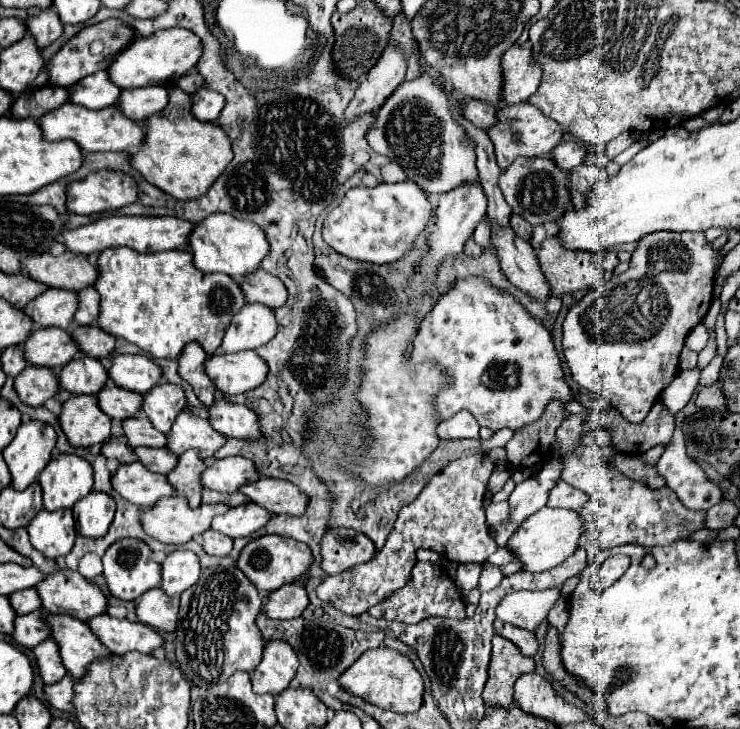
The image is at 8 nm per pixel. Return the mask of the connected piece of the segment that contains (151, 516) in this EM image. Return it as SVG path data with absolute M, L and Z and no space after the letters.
M170 496L160 498L142 516L142 526L146 534L164 544L184 544L194 536L200 536L210 528L216 516L214 504L202 504L192 510L186 498Z

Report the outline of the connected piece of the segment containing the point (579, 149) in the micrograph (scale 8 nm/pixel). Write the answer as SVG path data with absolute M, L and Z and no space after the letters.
M568 140L568 142L562 142L558 144L554 150L552 150L552 158L556 160L558 166L562 168L576 168L580 164L584 164L586 160L586 148L574 140Z

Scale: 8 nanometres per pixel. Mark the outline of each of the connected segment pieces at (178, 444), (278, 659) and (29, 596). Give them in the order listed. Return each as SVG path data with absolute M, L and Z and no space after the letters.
M192 410L180 412L172 430L168 432L168 448L174 454L184 454L184 450L198 448L200 456L206 460L212 458L224 444L226 438L212 430L208 418L202 418Z
M268 642L264 648L262 662L252 672L252 686L256 694L280 694L288 688L290 680L296 676L298 658L292 646L286 642Z
M26 588L26 590L10 594L10 602L12 602L12 606L18 614L28 614L28 612L34 612L34 610L42 608L40 606L40 596L36 594L36 588Z

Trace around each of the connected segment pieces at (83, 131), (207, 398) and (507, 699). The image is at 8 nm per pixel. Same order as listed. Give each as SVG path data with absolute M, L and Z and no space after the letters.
M66 102L60 108L44 114L40 118L40 128L44 130L44 138L54 140L74 140L84 152L130 152L134 154L140 150L140 142L144 142L144 128L130 118L124 118L120 114L118 106L102 108L102 110L90 110L86 106Z
M190 342L180 356L180 376L190 382L194 386L196 396L204 402L204 404L212 404L214 402L214 394L216 394L216 386L212 384L212 380L208 378L206 370L204 370L204 362L208 360L208 354L204 352L204 348L198 342Z
M498 634L492 638L492 660L488 668L488 682L484 686L484 702L488 706L508 706L514 696L516 676L524 672L534 672L534 660L520 654L512 642L500 638Z

